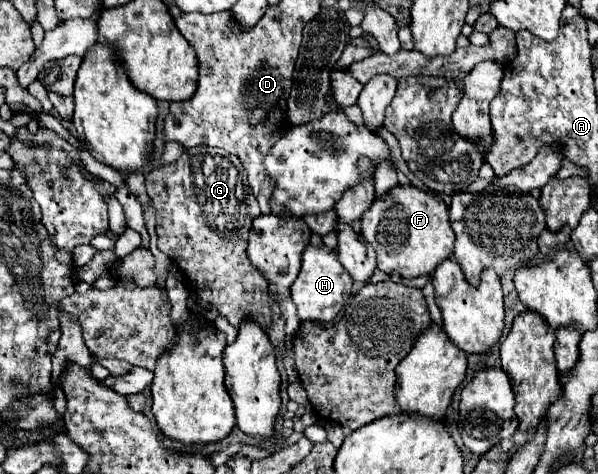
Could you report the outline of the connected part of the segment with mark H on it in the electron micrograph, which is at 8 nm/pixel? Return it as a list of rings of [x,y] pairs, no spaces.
[[[308,245],[302,253],[302,269],[300,269],[296,281],[290,287],[292,301],[298,307],[298,317],[302,321],[328,323],[344,307],[344,301],[350,297],[350,293],[352,293],[352,277],[340,265],[336,251],[328,249],[326,245],[320,245],[320,247]]]

